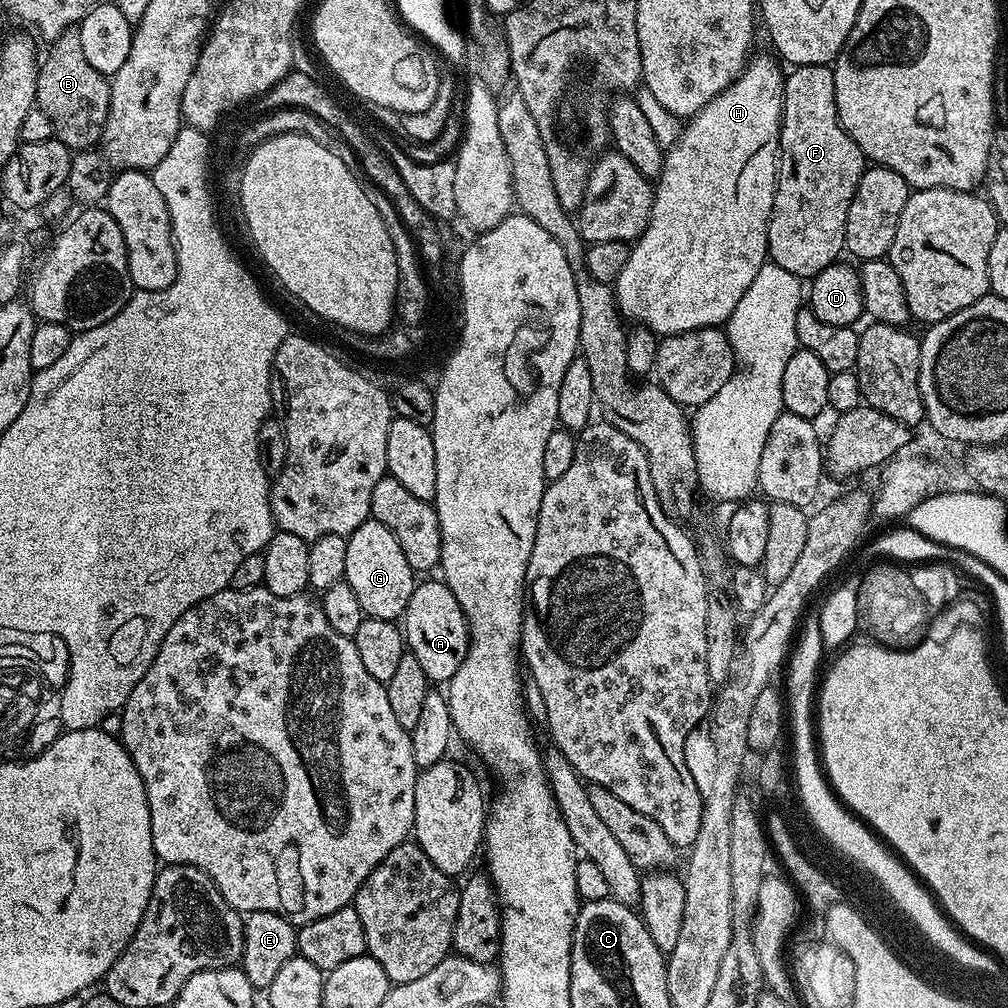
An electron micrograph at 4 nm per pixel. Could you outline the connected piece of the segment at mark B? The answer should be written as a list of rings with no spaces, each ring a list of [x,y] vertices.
[[[69,30],[47,45],[48,57],[43,57],[40,73],[36,83],[36,107],[41,108],[54,122],[55,139],[61,140],[66,147],[73,150],[92,150],[100,143],[100,135],[104,133],[106,118],[110,110],[109,77],[103,76],[94,66],[90,66],[86,54],[82,50],[82,38],[79,31]]]

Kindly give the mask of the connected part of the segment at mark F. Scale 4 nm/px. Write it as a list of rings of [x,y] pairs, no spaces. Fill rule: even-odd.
[[[802,64],[791,71],[784,78],[784,122],[780,126],[776,193],[768,223],[768,254],[771,263],[782,266],[782,270],[811,278],[837,263],[845,251],[846,210],[850,210],[850,198],[858,190],[866,158],[840,125],[832,68]]]

